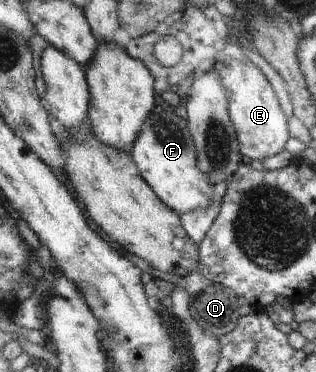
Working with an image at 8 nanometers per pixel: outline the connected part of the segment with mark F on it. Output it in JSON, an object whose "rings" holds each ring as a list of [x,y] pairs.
{"rings":[[[162,106],[154,108],[152,116],[142,128],[142,132],[138,134],[130,155],[138,165],[142,178],[150,188],[154,189],[158,198],[172,210],[179,214],[186,214],[190,210],[210,206],[216,186],[210,182],[210,176],[200,170],[198,156],[196,156],[196,142],[190,134],[187,120],[178,116],[173,108],[166,110]]]}

